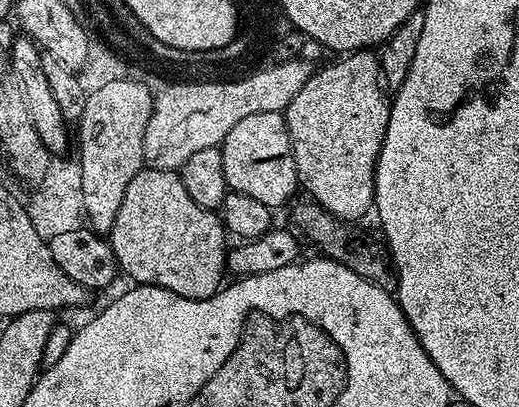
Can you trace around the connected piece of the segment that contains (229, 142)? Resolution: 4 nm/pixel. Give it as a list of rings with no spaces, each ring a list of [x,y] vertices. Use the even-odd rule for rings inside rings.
[[[265,111],[261,115],[248,115],[229,131],[229,135],[225,135],[221,148],[230,192],[249,195],[275,211],[278,205],[285,204],[294,195],[295,189],[300,188],[291,136],[283,113]]]

